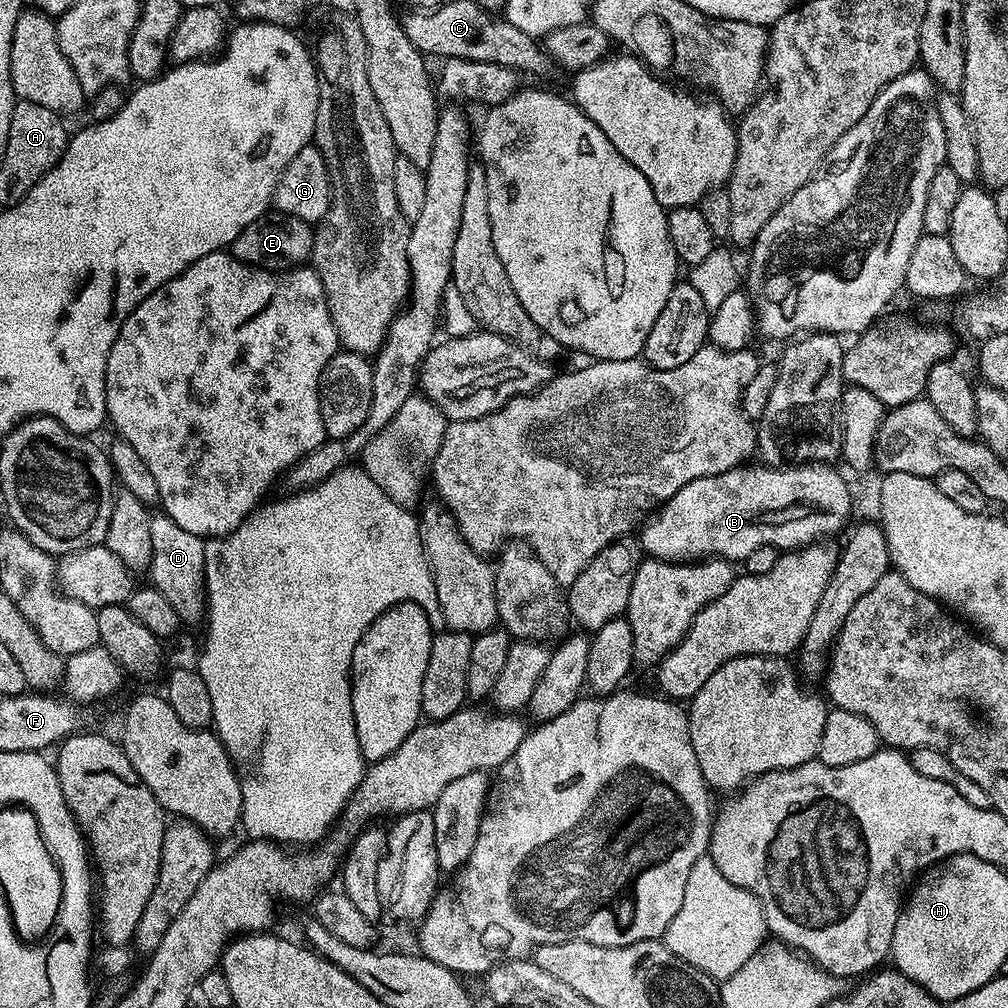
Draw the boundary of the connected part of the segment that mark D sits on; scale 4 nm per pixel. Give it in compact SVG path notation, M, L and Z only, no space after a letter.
M156 514L152 516L150 522L150 546L152 547L152 561L147 568L147 575L152 575L151 587L157 588L166 599L170 601L170 606L178 610L178 618L181 625L196 624L205 619L206 616L206 585L204 583L204 546L206 540L203 536L190 534L190 530L182 530L178 522L174 522L168 516Z

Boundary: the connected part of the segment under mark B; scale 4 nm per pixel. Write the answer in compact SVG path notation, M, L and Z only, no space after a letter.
M756 462L753 468L748 467L731 468L722 474L698 478L694 482L682 486L682 490L678 490L678 494L671 496L665 504L660 505L643 521L639 532L641 531L640 544L648 551L645 553L653 560L670 560L673 562L696 562L701 558L723 558L729 562L742 562L753 550L758 550L758 546L774 546L781 550L799 550L808 544L823 541L825 538L832 538L835 532L842 531L841 533L843 533L845 531L844 523L847 522L848 515L852 512L852 492L848 489L847 482L832 469L834 467L831 463L803 462L797 463L795 466L767 467L763 463Z

